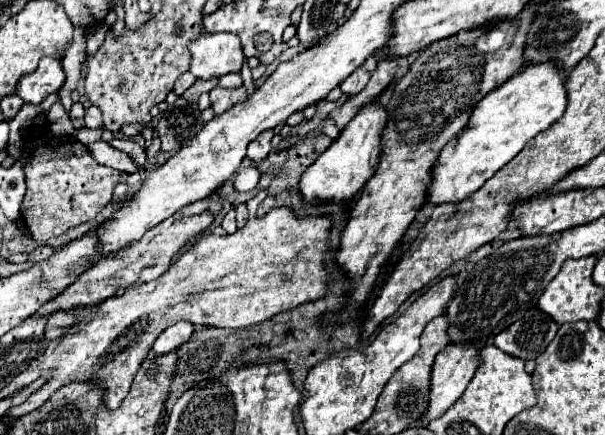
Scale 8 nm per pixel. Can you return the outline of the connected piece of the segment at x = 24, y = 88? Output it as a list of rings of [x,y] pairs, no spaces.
[[[42,57],[40,65],[34,73],[20,79],[16,95],[22,97],[26,103],[42,103],[48,95],[62,89],[66,81],[64,69],[62,69],[62,57]]]

